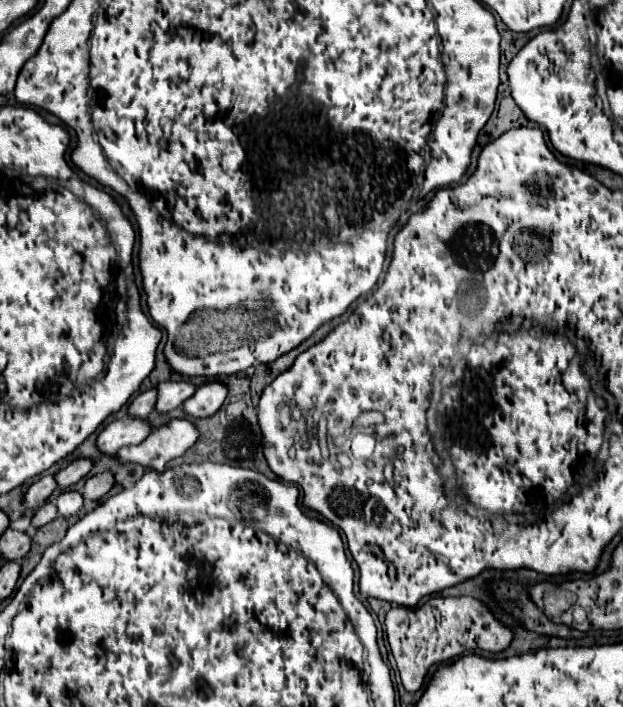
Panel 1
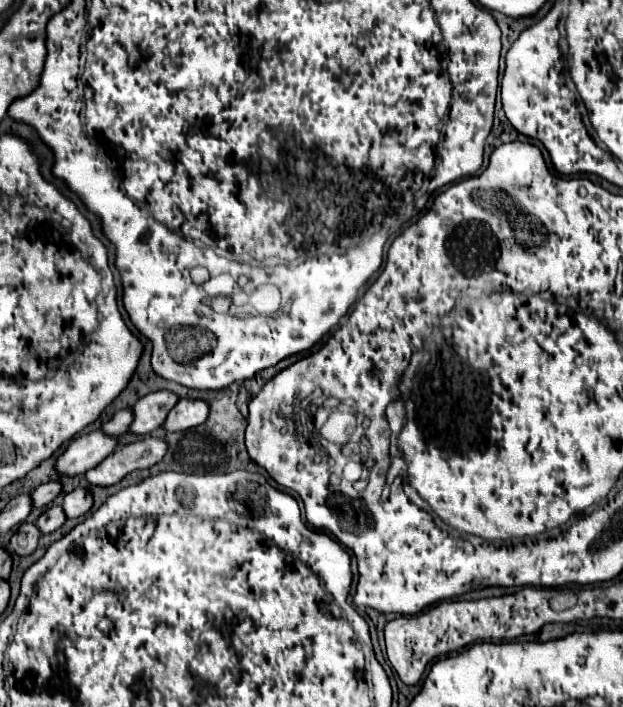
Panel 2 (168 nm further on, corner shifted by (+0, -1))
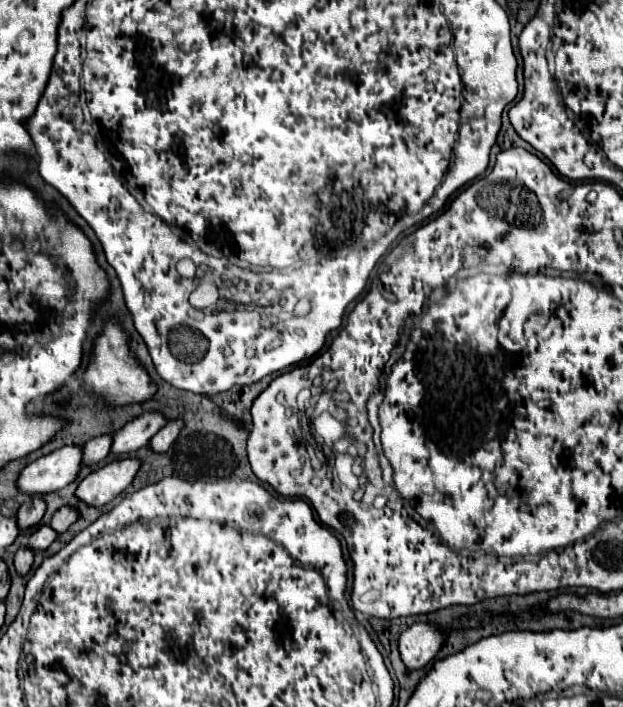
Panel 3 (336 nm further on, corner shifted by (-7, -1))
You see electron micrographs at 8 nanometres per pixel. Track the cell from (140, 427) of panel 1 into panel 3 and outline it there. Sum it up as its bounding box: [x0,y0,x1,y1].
[19,446,83,494]

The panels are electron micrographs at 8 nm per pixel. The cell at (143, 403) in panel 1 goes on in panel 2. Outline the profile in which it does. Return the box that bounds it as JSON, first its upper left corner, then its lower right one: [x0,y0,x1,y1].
[102,410,132,436]

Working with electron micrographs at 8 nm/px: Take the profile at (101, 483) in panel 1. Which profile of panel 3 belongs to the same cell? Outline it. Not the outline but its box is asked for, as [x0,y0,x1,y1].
[51,506,79,534]

